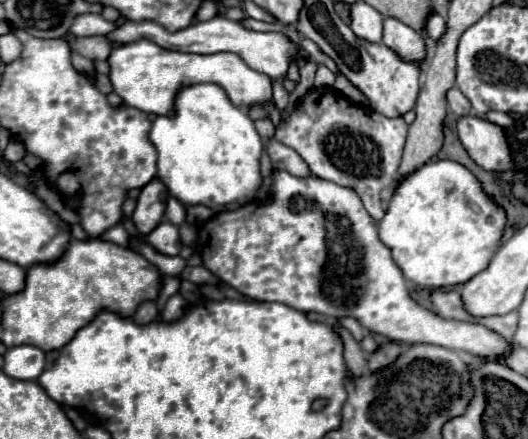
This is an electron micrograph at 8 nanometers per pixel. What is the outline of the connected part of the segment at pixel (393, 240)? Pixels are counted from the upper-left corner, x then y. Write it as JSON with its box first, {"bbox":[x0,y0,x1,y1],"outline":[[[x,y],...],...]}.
{"bbox":[379,160,505,288],"outline":[[[433,160],[409,174],[395,188],[387,202],[387,212],[379,222],[379,238],[391,250],[395,264],[409,282],[425,288],[443,288],[465,284],[477,272],[485,270],[501,244],[505,226],[505,210],[483,190],[481,182],[471,170],[453,160]]]}

